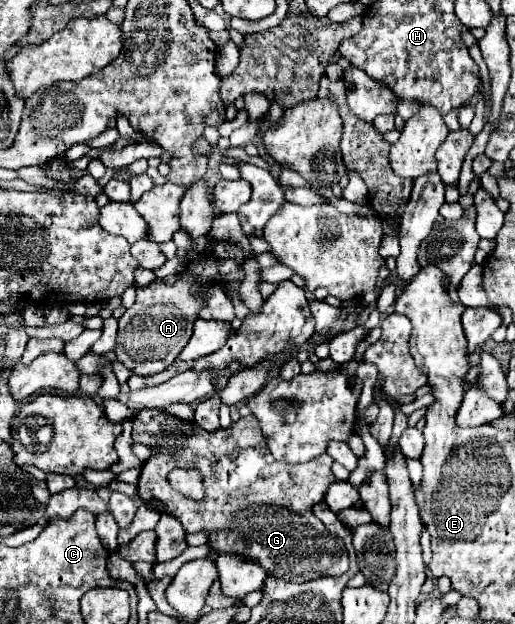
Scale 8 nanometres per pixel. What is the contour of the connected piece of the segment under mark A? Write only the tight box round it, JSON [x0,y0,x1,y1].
[114,242,248,376]

